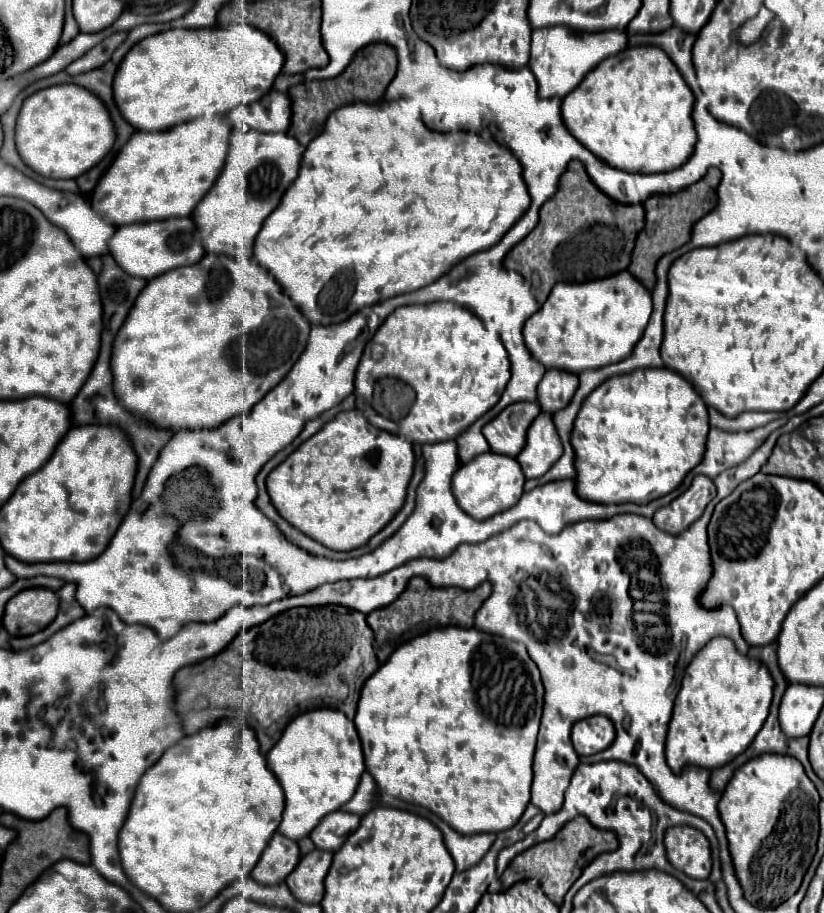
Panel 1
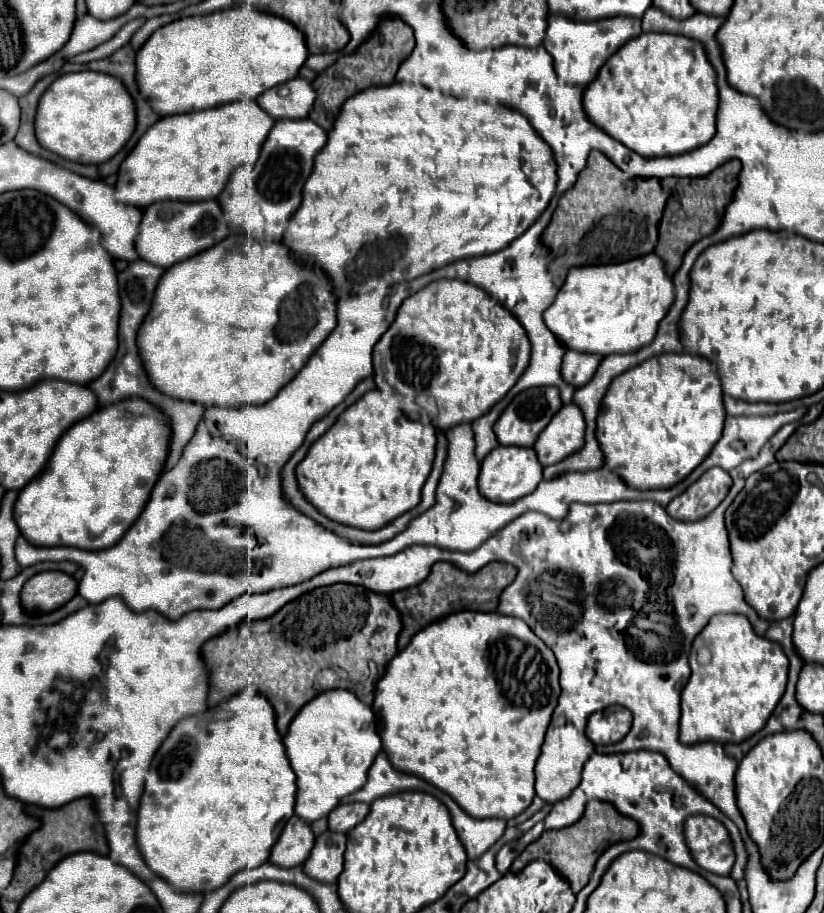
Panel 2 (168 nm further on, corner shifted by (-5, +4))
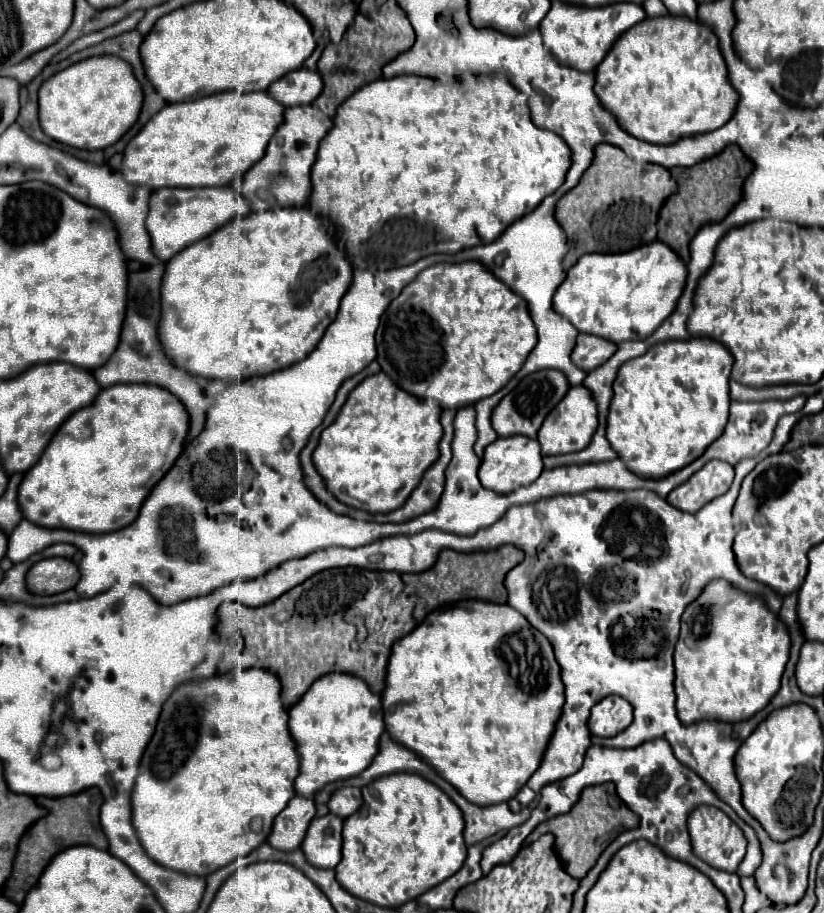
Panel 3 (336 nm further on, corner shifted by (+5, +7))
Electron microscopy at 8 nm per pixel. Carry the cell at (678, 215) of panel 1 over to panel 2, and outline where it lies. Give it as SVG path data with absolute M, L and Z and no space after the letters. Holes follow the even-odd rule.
M734 159L734 161L720 165L718 169L714 169L706 177L696 177L694 183L690 183L688 193L684 193L688 197L682 199L682 203L688 203L688 205L666 203L664 217L662 217L660 229L658 229L658 245L656 245L654 253L664 261L668 275L674 275L674 271L680 267L682 257L690 245L694 245L696 241L700 241L706 235L712 235L714 229L718 227L726 205L732 201L732 193L734 193L734 187L738 183L736 177L740 173L740 167L742 165ZM696 225L698 225L698 229L696 229Z

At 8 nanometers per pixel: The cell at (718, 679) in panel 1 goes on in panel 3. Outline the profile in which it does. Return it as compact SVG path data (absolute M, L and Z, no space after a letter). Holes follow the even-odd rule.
M712 580L712 584L706 584L704 592L688 604L688 610L682 614L680 640L674 650L674 688L680 720L684 724L692 724L698 720L740 722L752 718L778 692L780 678L788 662L788 652L788 628L760 596L742 592L740 588L728 584L728 580Z

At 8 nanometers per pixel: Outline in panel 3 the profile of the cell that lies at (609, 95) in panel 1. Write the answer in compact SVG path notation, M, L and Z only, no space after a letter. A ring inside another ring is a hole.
M670 14L646 18L616 40L606 60L596 68L596 94L624 130L652 144L672 144L684 136L704 134L724 126L736 112L740 98L728 80L728 68L714 30L698 20L684 20L684 16Z

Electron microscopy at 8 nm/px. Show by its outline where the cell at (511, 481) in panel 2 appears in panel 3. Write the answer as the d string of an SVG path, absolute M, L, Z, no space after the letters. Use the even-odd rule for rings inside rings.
M512 436L512 438L498 438L484 450L482 466L478 470L478 478L484 484L484 488L490 488L498 494L508 494L520 486L526 486L534 482L540 472L542 472L542 454L540 454L540 444L534 438L524 438L524 436Z

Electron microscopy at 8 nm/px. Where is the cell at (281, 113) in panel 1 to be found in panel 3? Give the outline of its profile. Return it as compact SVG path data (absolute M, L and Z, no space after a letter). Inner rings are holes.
M298 68L288 72L284 78L274 82L268 92L284 106L298 106L298 104L310 104L316 100L316 96L322 92L324 82L322 76L316 70L310 68Z

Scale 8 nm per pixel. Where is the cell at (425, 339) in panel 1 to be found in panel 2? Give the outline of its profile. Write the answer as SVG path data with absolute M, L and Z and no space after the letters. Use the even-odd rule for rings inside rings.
M440 279L420 289L418 293L404 299L400 305L394 323L382 335L374 351L374 383L380 393L386 397L396 397L398 409L410 419L426 423L430 421L436 429L450 429L462 423L472 423L484 413L490 411L518 381L530 361L530 341L526 331L504 309L500 303L492 301L486 291L458 281L458 279ZM426 395L434 399L438 411L430 415L424 407L418 405L418 397Z

